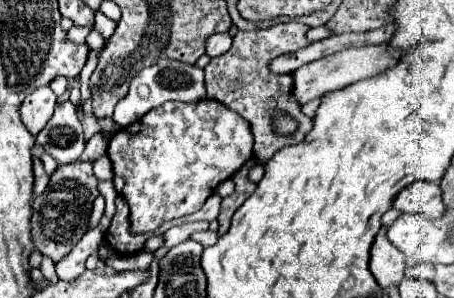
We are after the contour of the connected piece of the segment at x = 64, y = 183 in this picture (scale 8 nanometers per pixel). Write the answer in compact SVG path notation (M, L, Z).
M75 161L65 167L57 167L51 175L47 189L33 201L33 215L31 215L31 239L35 247L51 257L55 263L63 259L71 247L85 235L89 225L89 215L95 197L99 195L97 177L93 175L91 161Z

